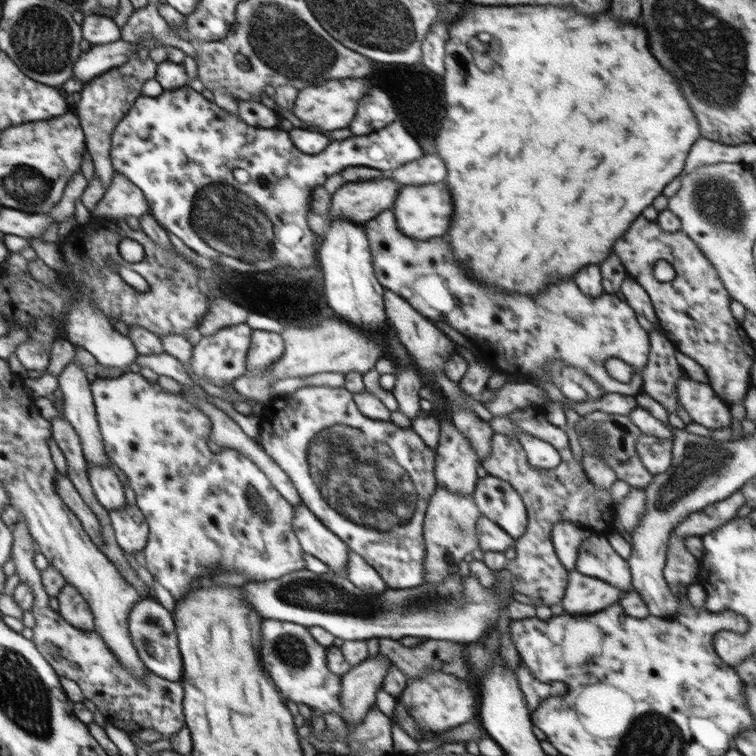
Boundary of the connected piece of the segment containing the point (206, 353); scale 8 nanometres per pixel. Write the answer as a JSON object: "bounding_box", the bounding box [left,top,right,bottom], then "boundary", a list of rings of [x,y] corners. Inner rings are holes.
{"bounding_box":[187,323,252,386],"boundary":[[[241,323],[222,328],[212,336],[202,336],[202,340],[193,346],[192,362],[187,370],[214,386],[232,384],[233,380],[246,374],[246,355],[248,355],[252,332],[252,328],[248,327],[247,323]]]}

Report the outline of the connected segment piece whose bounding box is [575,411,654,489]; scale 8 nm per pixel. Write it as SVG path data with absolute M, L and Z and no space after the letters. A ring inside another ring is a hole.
M593 411L581 416L575 424L575 429L583 452L599 456L616 473L618 479L625 480L631 487L640 489L646 488L654 479L654 475L642 465L636 452L635 444L642 432L628 415Z

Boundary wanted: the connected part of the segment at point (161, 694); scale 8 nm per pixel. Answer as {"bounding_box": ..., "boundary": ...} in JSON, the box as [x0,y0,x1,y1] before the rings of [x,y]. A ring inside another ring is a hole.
{"bounding_box":[10,517,185,740],"boundary":[[[19,517],[12,531],[13,545],[10,558],[15,564],[15,574],[18,574],[20,582],[25,582],[32,589],[34,606],[31,611],[35,626],[32,628],[31,640],[34,641],[40,654],[51,663],[58,676],[77,682],[85,698],[94,702],[97,709],[105,716],[105,720],[112,726],[121,728],[127,733],[152,728],[160,732],[164,739],[171,740],[185,724],[184,687],[181,681],[170,682],[152,672],[147,672],[143,682],[140,682],[121,665],[96,631],[80,630],[68,624],[60,613],[52,610],[41,579],[41,570],[36,568],[34,562],[33,556],[38,552],[37,544],[30,534],[24,517]]]}

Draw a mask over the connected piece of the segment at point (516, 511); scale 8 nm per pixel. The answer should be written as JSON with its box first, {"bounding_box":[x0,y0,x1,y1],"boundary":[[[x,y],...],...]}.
{"bounding_box":[472,475,527,540],"boundary":[[[490,475],[486,476],[486,478],[479,478],[472,495],[481,514],[492,522],[495,522],[514,540],[520,538],[526,532],[527,510],[524,501],[520,494],[518,494],[518,491],[509,482]]]}

